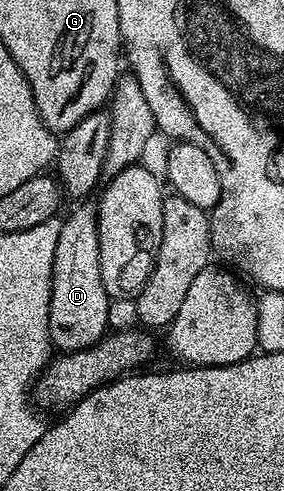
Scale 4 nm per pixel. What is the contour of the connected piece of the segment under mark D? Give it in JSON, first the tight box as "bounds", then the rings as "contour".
{"bounds":[49,204,111,353],"contour":[[[85,204],[62,220],[54,250],[49,325],[54,350],[59,353],[91,347],[109,331],[107,317],[111,300],[101,282],[98,210],[92,204]]]}

